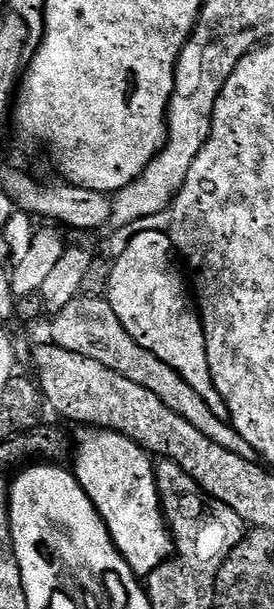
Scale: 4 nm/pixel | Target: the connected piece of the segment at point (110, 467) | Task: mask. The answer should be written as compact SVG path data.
M85 427L77 435L77 460L71 470L107 525L117 552L138 577L147 577L172 556L173 537L161 510L154 460L141 446L114 431Z

